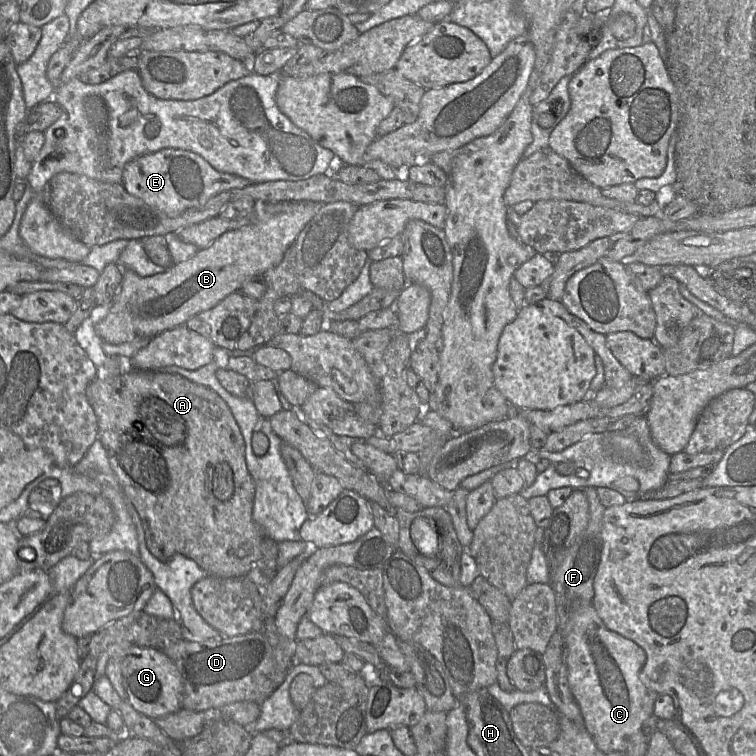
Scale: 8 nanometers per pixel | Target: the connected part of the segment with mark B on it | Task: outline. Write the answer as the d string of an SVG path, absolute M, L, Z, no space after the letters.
M313 201L260 203L248 224L225 232L208 247L199 249L192 258L173 264L164 273L140 277L134 271L124 269L123 280L108 314L95 326L97 335L103 342L118 345L139 337L153 338L166 330L184 325L194 315L213 308L229 294L240 291L248 279L262 277L264 272L280 264L285 252L323 205Z

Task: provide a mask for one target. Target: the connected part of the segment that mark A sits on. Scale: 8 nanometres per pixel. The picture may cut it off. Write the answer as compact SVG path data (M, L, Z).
M134 368L125 369L124 372L104 379L96 377L87 386L86 396L97 417L97 438L106 449L111 468L126 498L133 504L140 517L146 544L152 555L159 561L166 562L175 554L182 554L195 561L208 575L223 578L247 575L261 557L261 544L265 535L252 517L255 483L246 465L244 437L227 403L213 390L179 374Z

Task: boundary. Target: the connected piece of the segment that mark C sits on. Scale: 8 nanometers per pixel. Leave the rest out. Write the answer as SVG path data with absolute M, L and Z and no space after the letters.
M592 603L576 605L572 609L564 629L564 645L568 684L581 710L586 730L602 752L625 753L629 738L653 715L654 703L659 695L639 679L646 661L644 650L632 640L607 629Z

